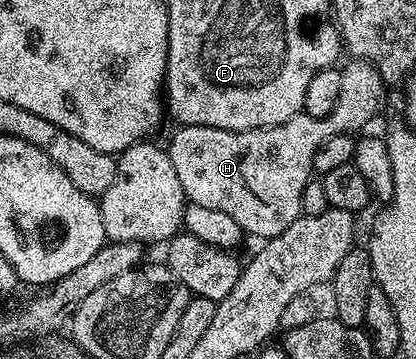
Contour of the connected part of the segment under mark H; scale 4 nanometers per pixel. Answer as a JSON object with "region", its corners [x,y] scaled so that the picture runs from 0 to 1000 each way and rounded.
{"region":[[[841,164],[837,175],[820,189],[825,228],[815,237],[805,306],[776,329],[748,329],[726,306],[671,351],[582,368],[457,345],[428,354],[428,368],[401,398],[401,421],[411,462],[421,462],[421,485],[430,493],[430,518],[440,518],[445,532],[447,560],[478,574],[507,574],[507,585],[536,585],[536,596],[548,596],[553,607],[565,607],[565,618],[575,618],[582,649],[599,655],[601,646],[608,657],[627,657],[625,663],[680,652],[680,641],[690,641],[690,630],[700,630],[700,618],[728,596],[733,524],[748,499],[752,443],[781,382],[865,370],[877,362],[865,357],[882,354],[916,301],[916,276],[925,267],[930,237],[911,195],[870,167]]]}

